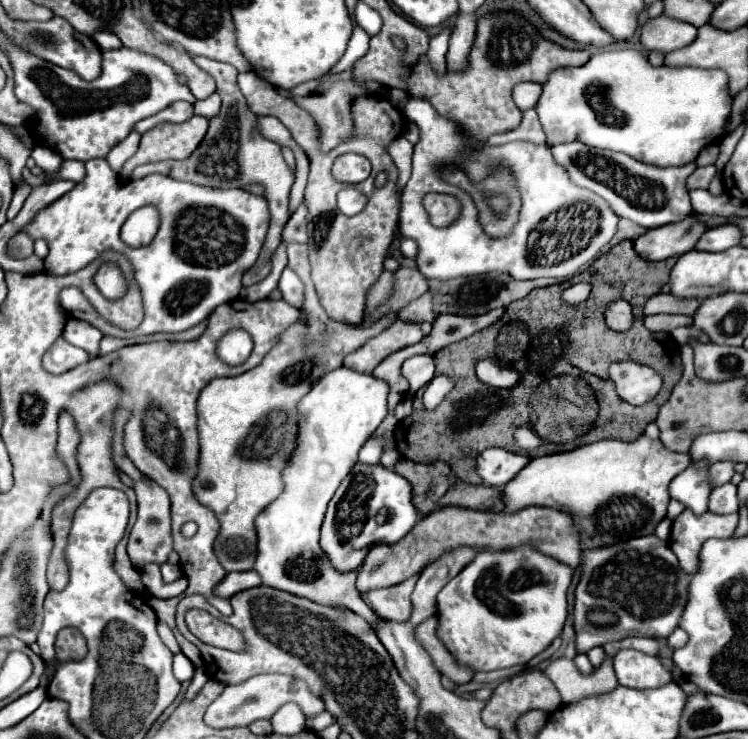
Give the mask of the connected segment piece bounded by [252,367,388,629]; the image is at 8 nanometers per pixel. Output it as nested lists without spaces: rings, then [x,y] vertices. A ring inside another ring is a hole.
[[[338,367],[324,375],[308,395],[298,403],[298,433],[296,449],[288,465],[282,469],[284,491],[256,517],[258,555],[254,571],[268,587],[284,589],[320,601],[324,605],[344,605],[360,613],[372,629],[378,629],[380,617],[360,599],[354,585],[356,573],[334,573],[324,557],[318,537],[328,501],[336,493],[342,479],[358,463],[358,451],[386,417],[388,385],[372,375]]]

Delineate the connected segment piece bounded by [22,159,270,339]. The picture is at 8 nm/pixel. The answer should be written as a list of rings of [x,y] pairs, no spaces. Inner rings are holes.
[[[92,159],[86,163],[86,177],[66,195],[50,203],[48,207],[40,209],[34,219],[24,225],[22,233],[30,235],[32,239],[44,239],[48,243],[48,257],[44,259],[44,271],[48,275],[68,275],[76,273],[82,267],[86,267],[90,261],[94,261],[104,251],[118,251],[128,257],[132,269],[134,269],[134,281],[142,291],[142,305],[144,305],[144,319],[134,331],[124,331],[116,325],[108,325],[96,309],[88,303],[88,299],[78,289],[64,289],[60,291],[60,305],[66,309],[70,317],[88,321],[96,329],[102,331],[102,335],[110,337],[140,337],[140,335],[152,335],[152,333],[180,333],[186,331],[198,323],[202,323],[218,305],[228,303],[236,299],[242,291],[242,275],[256,263],[258,253],[262,249],[266,231],[268,231],[268,205],[264,197],[258,197],[244,189],[210,189],[200,187],[188,181],[178,181],[166,175],[148,175],[142,179],[130,179],[120,181],[120,175],[108,165],[106,159]],[[144,205],[152,205],[160,213],[160,227],[152,243],[146,247],[132,249],[122,243],[120,239],[120,227],[126,221],[126,217]]]

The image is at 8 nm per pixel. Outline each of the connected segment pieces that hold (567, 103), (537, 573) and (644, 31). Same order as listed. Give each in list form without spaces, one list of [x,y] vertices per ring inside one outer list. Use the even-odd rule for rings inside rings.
[[[624,49],[624,51],[604,51],[590,57],[586,65],[562,67],[550,73],[544,83],[542,95],[536,103],[536,113],[548,137],[548,145],[580,141],[598,149],[622,151],[638,161],[652,165],[686,165],[694,161],[702,147],[720,139],[726,131],[726,121],[730,115],[732,97],[728,93],[726,73],[720,69],[698,69],[698,67],[652,67],[644,51]],[[598,89],[606,109],[616,109],[620,113],[598,115],[590,105],[590,91]],[[608,115],[616,115],[614,121],[606,121]]]
[[[518,547],[514,551],[480,551],[472,565],[466,565],[460,575],[444,585],[438,593],[438,639],[454,655],[458,665],[474,671],[492,671],[514,665],[526,665],[532,657],[542,653],[556,637],[560,637],[566,617],[566,591],[574,579],[574,569],[558,559],[542,555],[532,547]]]
[[[666,15],[650,19],[640,29],[640,43],[646,51],[660,51],[668,55],[670,51],[682,49],[684,45],[696,39],[696,27],[688,23],[680,23]]]

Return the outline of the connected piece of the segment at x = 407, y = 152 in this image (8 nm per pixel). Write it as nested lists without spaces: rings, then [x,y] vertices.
[[[398,137],[390,145],[390,157],[394,157],[394,163],[398,167],[398,191],[402,191],[412,175],[412,155],[414,145],[406,137]]]

